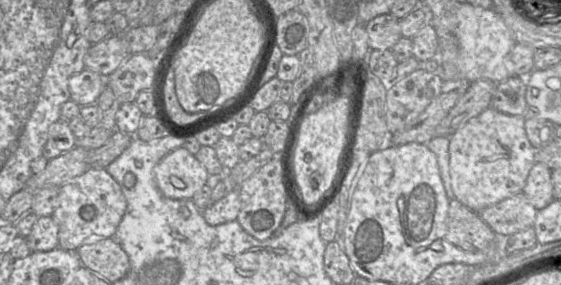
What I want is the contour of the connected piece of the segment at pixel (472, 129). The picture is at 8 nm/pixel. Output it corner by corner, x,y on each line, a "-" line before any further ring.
487,108
449,137
449,168
454,199
472,211
480,212
522,192
536,163
536,153
526,135
524,116

